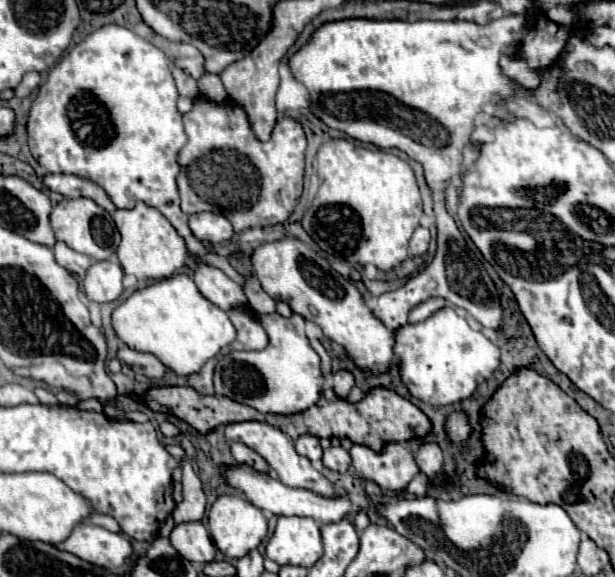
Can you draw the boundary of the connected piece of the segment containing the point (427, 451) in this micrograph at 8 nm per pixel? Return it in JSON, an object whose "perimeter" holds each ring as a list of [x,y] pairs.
{"perimeter":[[[425,441],[419,445],[417,453],[415,453],[415,461],[419,465],[419,469],[433,481],[435,475],[441,473],[443,467],[443,455],[441,455],[441,447],[433,441]]]}

